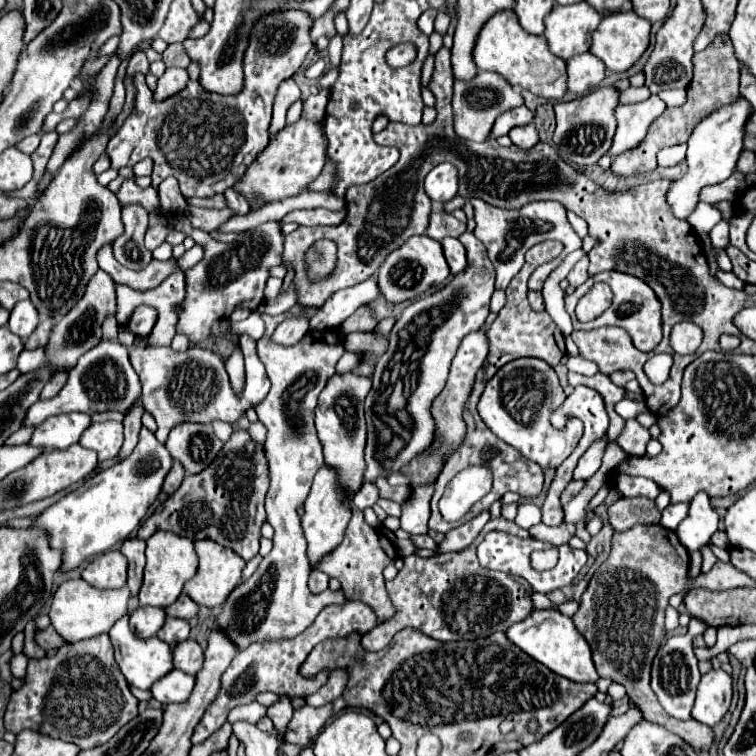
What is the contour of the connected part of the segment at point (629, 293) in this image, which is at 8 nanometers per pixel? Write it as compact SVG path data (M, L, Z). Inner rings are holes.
M605 271L605 273L597 273L597 275L593 275L593 277L589 277L589 279L587 279L579 289L575 289L571 295L565 295L565 309L567 309L567 313L571 315L575 329L597 329L597 327L605 327L605 325L621 327L621 329L625 329L625 331L629 333L631 341L635 343L635 347L637 347L639 351L653 351L653 349L661 343L661 339L663 339L663 331L661 331L661 303L659 303L659 299L657 299L657 295L653 293L653 289L651 289L645 281L641 281L641 279L633 277L633 275L627 275L627 273ZM597 281L605 281L605 283L613 289L613 295L615 295L615 297L613 297L613 305L611 305L601 317L589 321L589 323L581 323L581 321L575 317L577 299L579 299L579 295L585 295L587 289L593 287L593 283L597 283Z

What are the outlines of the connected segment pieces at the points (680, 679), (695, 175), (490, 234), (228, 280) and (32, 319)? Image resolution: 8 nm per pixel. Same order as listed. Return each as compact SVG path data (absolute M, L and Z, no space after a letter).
M691 635L669 637L659 647L659 653L655 655L653 669L651 669L651 687L653 687L659 703L663 705L663 709L677 719L689 719L699 679L701 679L701 673L697 669L697 657L693 655Z
M739 97L739 101L727 107L721 107L719 111L715 111L713 115L709 115L695 127L693 135L689 137L687 173L669 185L669 191L665 197L673 211L673 217L687 221L687 217L695 211L699 203L701 189L707 185L723 183L735 171L735 163L743 147L743 133L745 133L745 123L749 119L749 113L751 113L751 105L743 97Z
M471 199L469 203L475 209L475 221L477 221L475 237L487 247L487 255L495 267L495 275L497 275L495 287L497 289L507 289L511 279L519 273L519 269L523 265L523 255L529 247L533 247L545 239L557 239L563 243L563 253L557 257L557 261L543 265L543 269L537 269L537 273L531 275L529 281L531 281L533 291L541 291L543 281L565 259L565 255L581 247L581 239L577 237L577 233L571 229L571 225L567 221L565 207L561 207L561 203L557 203L557 201L535 201L535 203L521 207L519 211L505 211L501 207L493 207L481 199Z
M184 214L175 219L175 227L193 237L205 251L203 259L185 273L187 299L177 323L177 333L185 333L191 343L199 343L209 337L213 321L227 319L243 301L247 309L257 309L263 303L263 289L269 279L269 269L283 263L283 233L279 221L267 221L257 225L257 231L247 231L247 235L239 235L233 245L227 245L211 239L205 231L191 227Z
M21 301L11 309L11 317L9 317L7 327L25 341L35 331L37 323L39 323L39 313L33 307L33 303L31 301Z

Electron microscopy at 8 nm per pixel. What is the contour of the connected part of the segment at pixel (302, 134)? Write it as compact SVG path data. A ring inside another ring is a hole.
M299 119L297 123L287 125L273 141L269 141L269 145L257 155L245 175L237 181L235 189L239 189L247 199L263 197L267 203L299 195L321 173L325 157L327 139L321 135L321 123Z

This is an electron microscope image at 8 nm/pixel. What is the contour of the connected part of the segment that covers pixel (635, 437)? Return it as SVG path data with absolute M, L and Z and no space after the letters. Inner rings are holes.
M629 419L625 421L625 429L621 431L621 435L617 437L617 445L623 447L627 457L643 457L649 439L649 429L645 429L637 419Z

